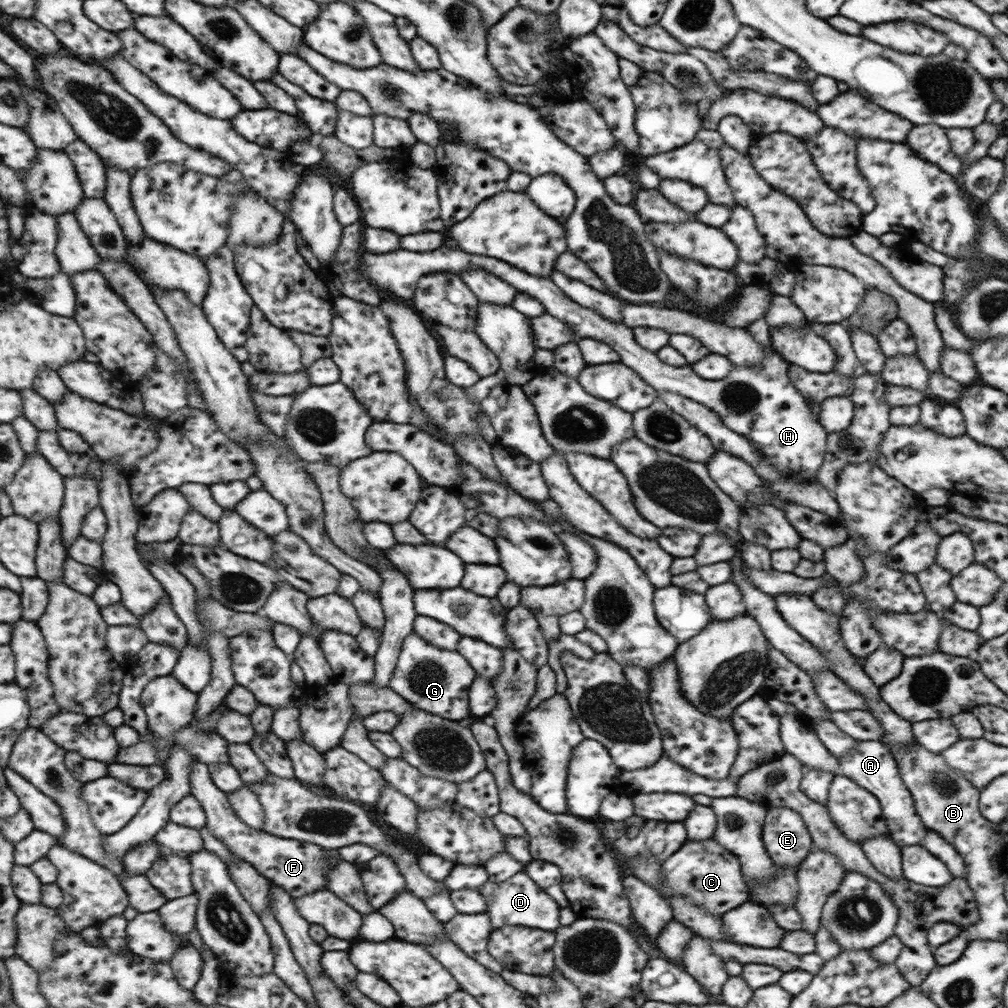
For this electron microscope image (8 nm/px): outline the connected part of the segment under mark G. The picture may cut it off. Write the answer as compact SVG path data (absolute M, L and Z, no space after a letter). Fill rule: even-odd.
M412 631L402 641L389 688L416 709L446 720L462 722L470 717L469 689L477 677L476 671L460 653L440 649Z

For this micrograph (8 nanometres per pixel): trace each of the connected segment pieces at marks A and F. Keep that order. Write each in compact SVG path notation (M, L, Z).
M856 741L853 749L839 758L842 774L850 776L854 783L870 792L879 801L887 822L890 838L900 847L920 845L925 838L927 826L916 812L912 794L904 785L897 760L890 748L880 741Z
M200 761L194 763L189 775L190 795L196 797L205 809L209 831L225 844L230 852L249 862L264 878L281 886L285 893L292 897L327 889L325 872L338 861L342 861L337 849L326 849L311 842L291 838L280 838L264 830L250 828L236 816L228 803L227 794L213 784L207 764Z

